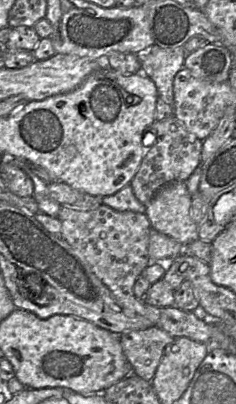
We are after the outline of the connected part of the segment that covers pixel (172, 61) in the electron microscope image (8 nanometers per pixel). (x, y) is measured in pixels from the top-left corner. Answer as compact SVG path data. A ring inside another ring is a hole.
M154 44L146 52L135 54L140 58L142 64L141 72L155 83L158 97L173 109L174 77L184 67L187 55L183 46L174 49L164 49Z

